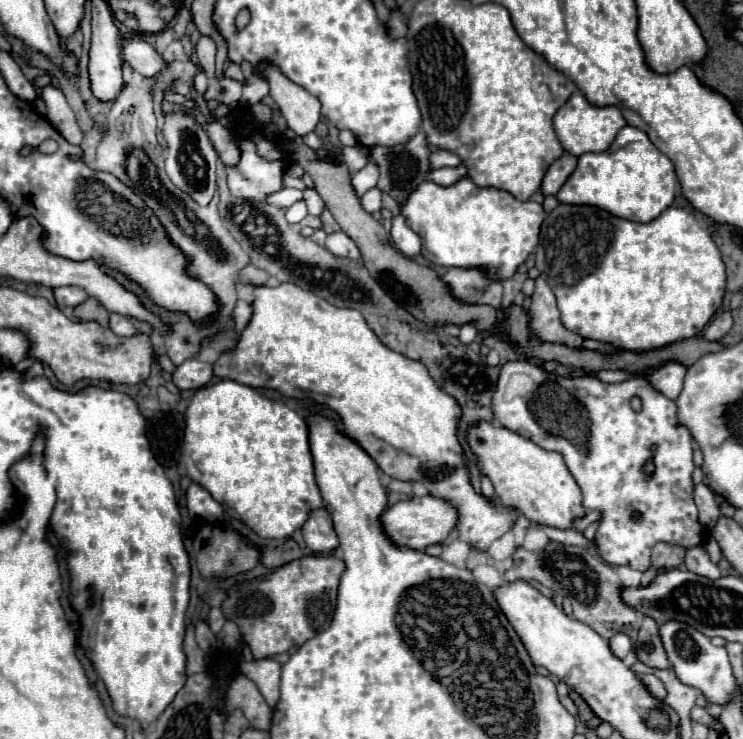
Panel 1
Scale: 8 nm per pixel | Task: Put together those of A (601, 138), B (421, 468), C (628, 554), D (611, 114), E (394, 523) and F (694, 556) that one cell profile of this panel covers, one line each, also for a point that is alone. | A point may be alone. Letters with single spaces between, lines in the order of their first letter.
A D
B
C
E
F

